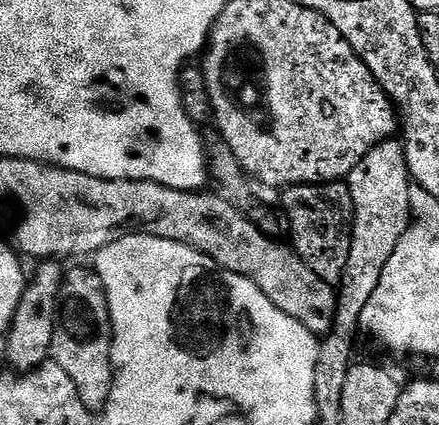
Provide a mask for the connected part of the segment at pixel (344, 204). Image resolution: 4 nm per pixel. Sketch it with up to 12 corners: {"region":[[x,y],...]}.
{"region":[[351,187],[281,192],[290,247],[338,286],[349,262]]}

